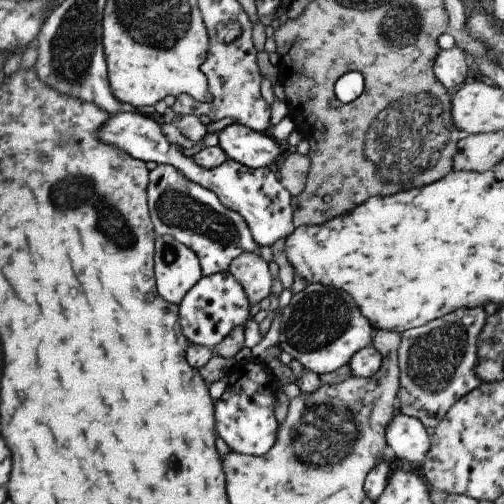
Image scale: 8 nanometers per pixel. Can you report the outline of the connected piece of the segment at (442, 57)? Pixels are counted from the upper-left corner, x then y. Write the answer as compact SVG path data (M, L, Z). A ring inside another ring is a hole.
M458 45L449 50L442 49L435 56L433 71L446 88L458 88L470 73L467 54Z

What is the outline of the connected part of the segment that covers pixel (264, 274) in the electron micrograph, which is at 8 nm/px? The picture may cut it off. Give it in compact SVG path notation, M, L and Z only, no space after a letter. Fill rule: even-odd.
M242 253L230 263L228 272L242 285L247 299L257 307L272 289L272 276L268 263L256 253Z

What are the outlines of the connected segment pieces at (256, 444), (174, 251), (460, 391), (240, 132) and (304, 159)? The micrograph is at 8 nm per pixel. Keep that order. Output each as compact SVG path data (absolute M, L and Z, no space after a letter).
M260 359L253 363L241 364L228 374L228 384L222 396L215 401L215 427L230 450L259 457L265 455L276 442L278 424L275 417L276 393L281 388L261 364Z
M157 235L153 267L158 294L172 304L179 305L190 288L202 278L194 251L170 235Z
M460 308L419 327L401 334L398 348L400 388L397 407L405 415L417 418L426 428L438 426L449 408L463 396L472 392L482 381L475 375L477 366L477 338L481 334L487 314L484 308Z
M238 123L230 124L218 133L218 146L231 158L248 168L274 167L280 148L266 134Z
M298 151L288 154L284 158L284 162L277 166L279 181L288 190L292 198L304 190L310 167L309 155L300 154Z

